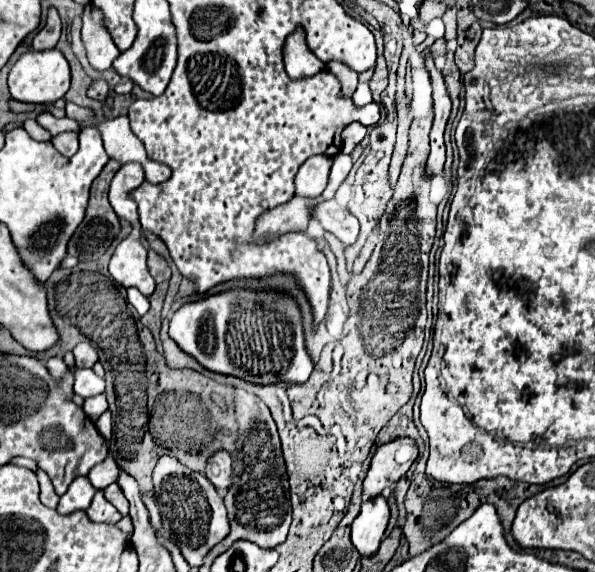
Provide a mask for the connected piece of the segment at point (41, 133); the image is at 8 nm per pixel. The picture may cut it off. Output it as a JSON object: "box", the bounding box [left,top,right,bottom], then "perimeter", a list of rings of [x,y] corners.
{"box":[24,120,52,140],"perimeter":[[[26,120],[24,122],[24,130],[34,138],[34,140],[50,140],[52,138],[52,134],[48,132],[48,130],[44,130],[36,120]]]}

